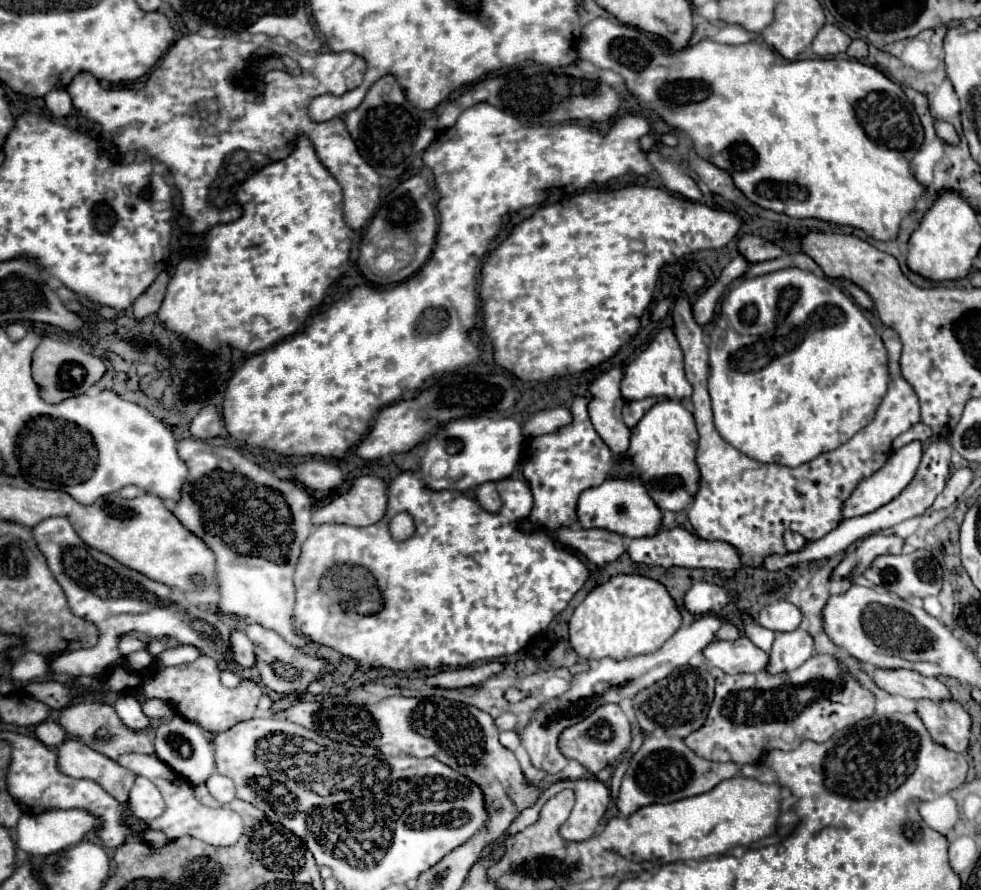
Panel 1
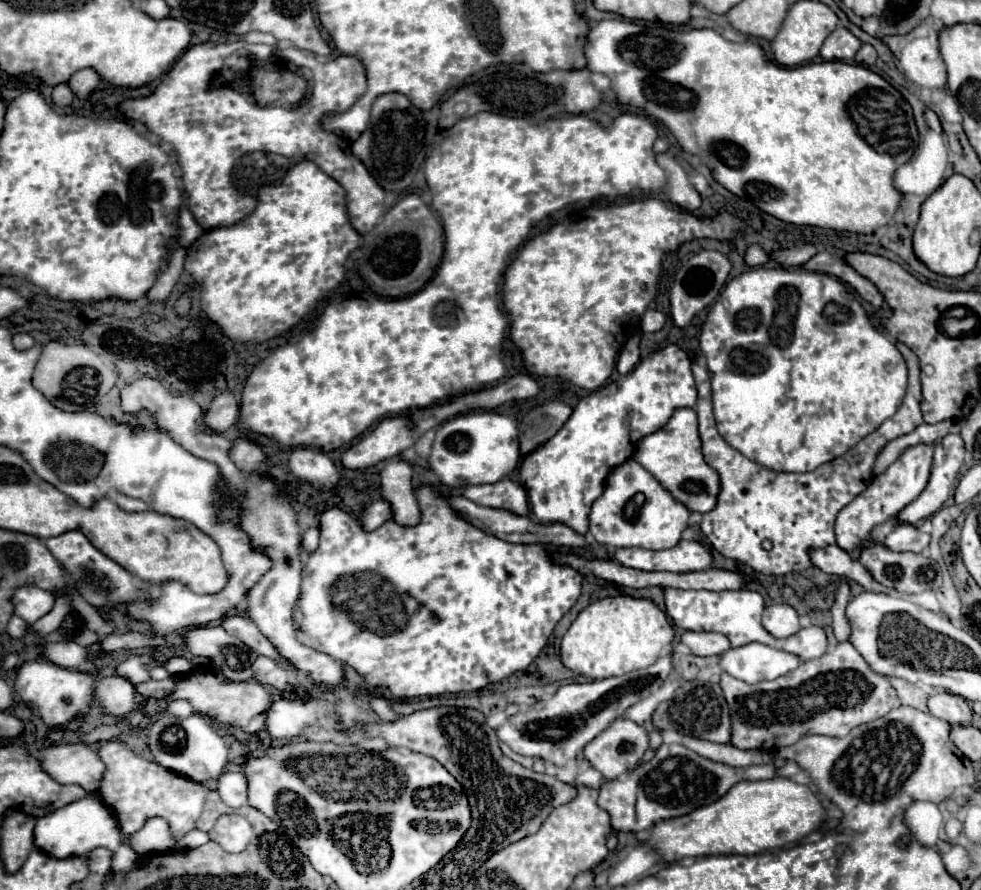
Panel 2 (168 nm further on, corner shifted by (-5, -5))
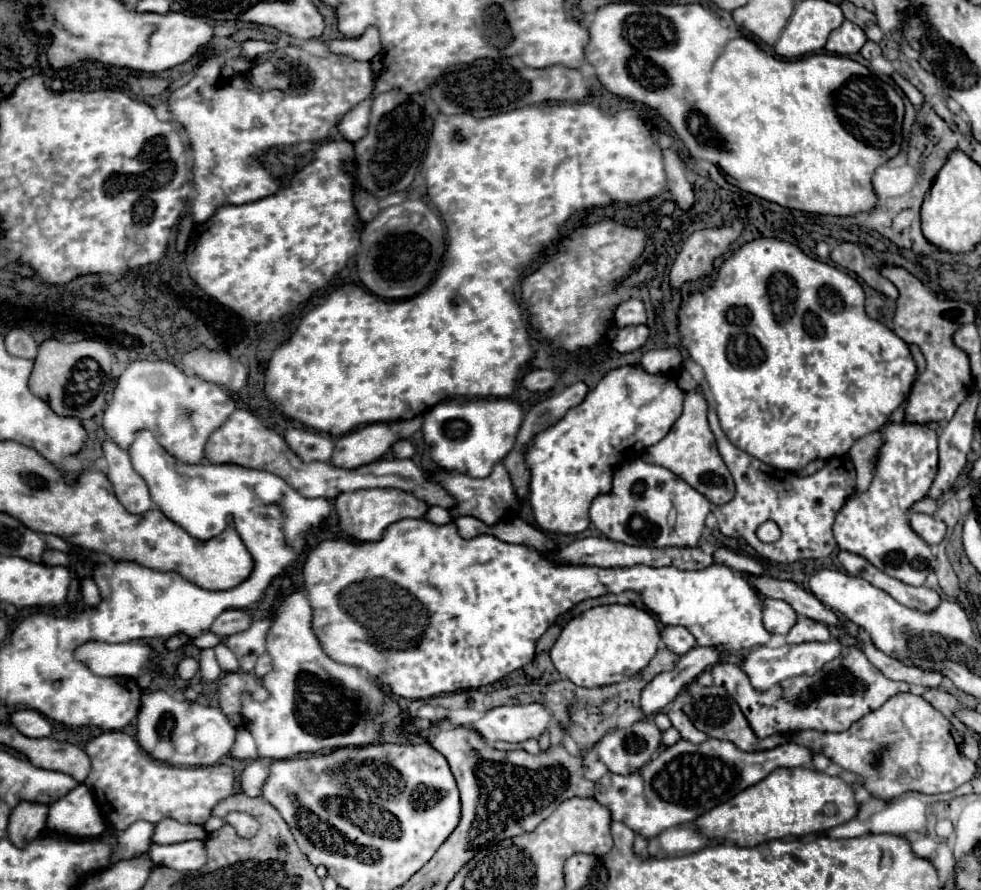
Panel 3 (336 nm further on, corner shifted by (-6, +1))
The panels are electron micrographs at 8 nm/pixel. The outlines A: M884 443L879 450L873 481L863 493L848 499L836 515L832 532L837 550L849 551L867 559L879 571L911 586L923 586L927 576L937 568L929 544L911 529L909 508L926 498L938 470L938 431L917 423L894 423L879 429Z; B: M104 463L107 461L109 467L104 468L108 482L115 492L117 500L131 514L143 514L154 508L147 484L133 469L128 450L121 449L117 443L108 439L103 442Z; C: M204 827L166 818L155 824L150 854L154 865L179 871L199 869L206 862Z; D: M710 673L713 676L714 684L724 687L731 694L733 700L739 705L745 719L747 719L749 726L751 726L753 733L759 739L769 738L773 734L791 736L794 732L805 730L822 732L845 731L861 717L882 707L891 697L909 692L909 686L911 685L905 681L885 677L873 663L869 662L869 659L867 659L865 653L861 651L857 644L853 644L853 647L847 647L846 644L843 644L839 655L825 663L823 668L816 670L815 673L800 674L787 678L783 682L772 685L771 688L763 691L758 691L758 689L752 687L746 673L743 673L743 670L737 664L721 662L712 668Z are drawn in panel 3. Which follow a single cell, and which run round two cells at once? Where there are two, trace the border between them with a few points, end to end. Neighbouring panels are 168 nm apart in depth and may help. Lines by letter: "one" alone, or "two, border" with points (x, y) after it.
A: one
B: one
C: two, border (203, 840), (194, 838), (171, 844), (159, 844), (156, 842), (152, 844)
D: one

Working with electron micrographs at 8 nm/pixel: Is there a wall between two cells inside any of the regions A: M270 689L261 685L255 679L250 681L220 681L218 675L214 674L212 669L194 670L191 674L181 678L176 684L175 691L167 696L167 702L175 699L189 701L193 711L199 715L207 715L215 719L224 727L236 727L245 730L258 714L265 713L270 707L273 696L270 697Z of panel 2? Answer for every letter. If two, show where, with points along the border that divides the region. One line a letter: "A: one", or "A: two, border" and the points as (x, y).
A: one

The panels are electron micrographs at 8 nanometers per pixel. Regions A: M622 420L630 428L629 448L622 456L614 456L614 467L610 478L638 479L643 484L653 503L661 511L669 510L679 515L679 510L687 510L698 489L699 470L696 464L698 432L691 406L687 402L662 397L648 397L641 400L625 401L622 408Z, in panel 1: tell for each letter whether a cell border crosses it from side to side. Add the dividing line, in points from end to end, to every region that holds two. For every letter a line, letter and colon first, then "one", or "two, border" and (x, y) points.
A: two, border (663, 399), (657, 401), (638, 420), (632, 429)

